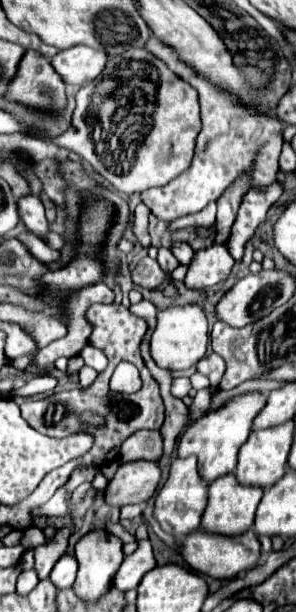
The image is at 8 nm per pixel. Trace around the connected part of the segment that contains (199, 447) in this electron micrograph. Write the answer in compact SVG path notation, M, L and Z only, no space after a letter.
M242 394L228 402L224 402L220 408L206 412L200 420L190 424L186 432L182 434L178 442L178 456L186 458L190 454L198 456L198 470L200 476L206 482L216 480L218 476L224 476L228 472L234 472L238 464L238 450L248 440L252 432L252 422L260 414L260 410L266 406L264 394Z

